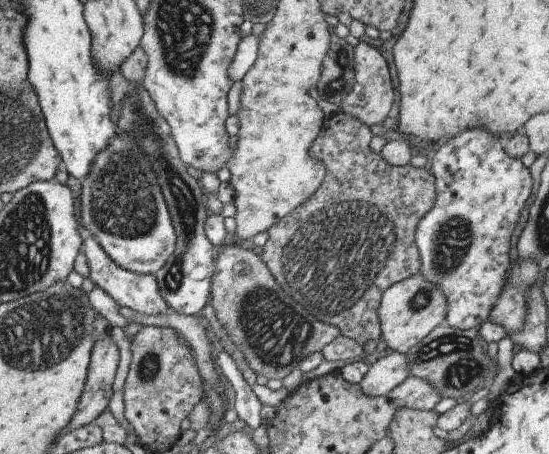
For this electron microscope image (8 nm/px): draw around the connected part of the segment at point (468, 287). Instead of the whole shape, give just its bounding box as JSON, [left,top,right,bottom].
[413,129,532,330]

